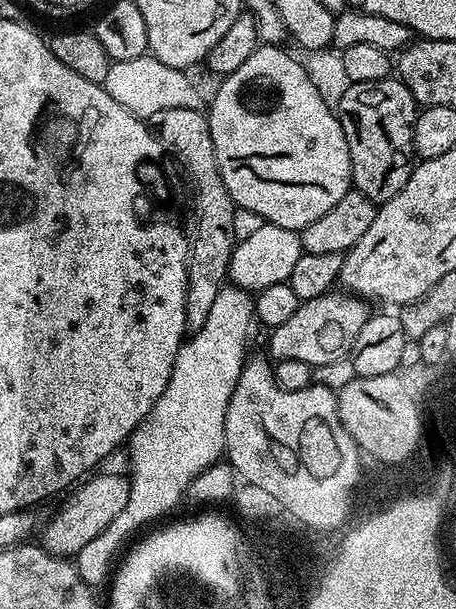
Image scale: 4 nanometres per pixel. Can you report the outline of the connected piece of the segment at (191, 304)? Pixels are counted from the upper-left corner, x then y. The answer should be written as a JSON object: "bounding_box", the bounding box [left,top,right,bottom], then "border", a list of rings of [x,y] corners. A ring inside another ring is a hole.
{"bounding_box":[150,109,237,333],"border":[[[164,109],[161,113],[153,113],[150,122],[155,125],[159,123],[158,138],[165,141],[168,148],[175,147],[176,157],[183,162],[185,170],[191,171],[195,191],[199,194],[199,236],[194,236],[191,245],[189,282],[185,297],[187,330],[194,333],[201,329],[201,325],[205,325],[213,300],[217,298],[217,293],[221,293],[229,279],[230,259],[237,244],[233,231],[236,206],[229,189],[225,189],[225,181],[217,165],[217,153],[213,149],[213,137],[203,111]]]}

